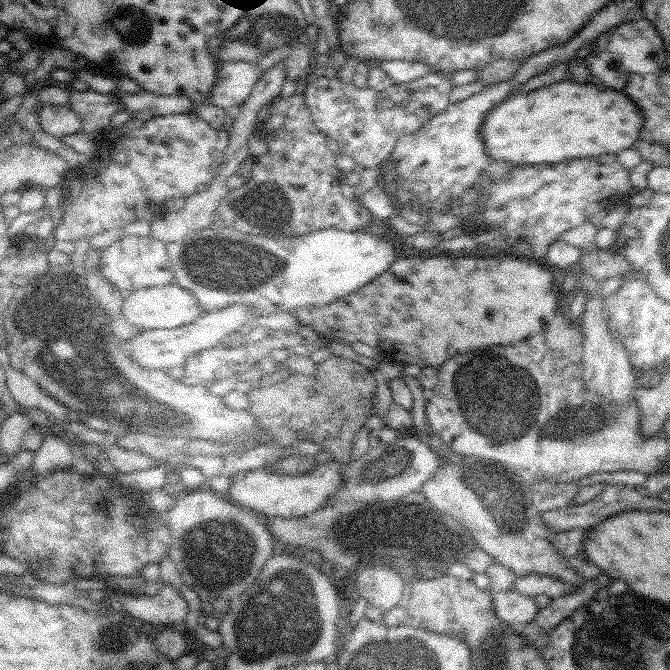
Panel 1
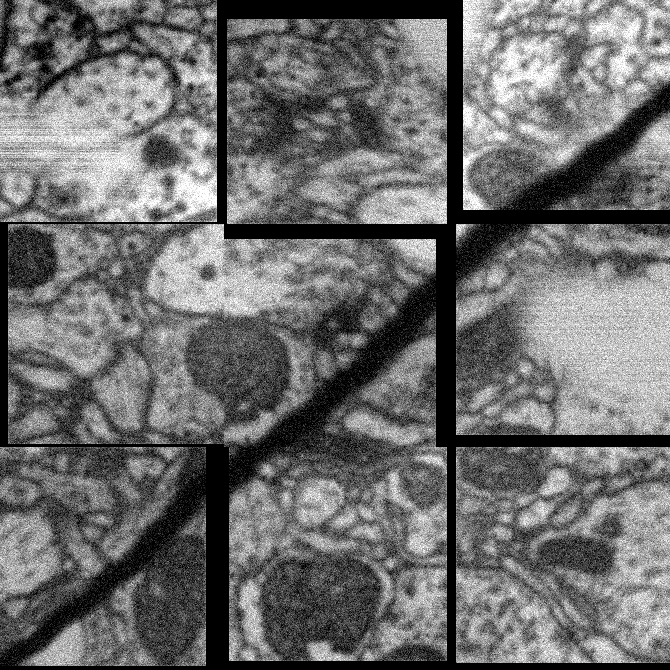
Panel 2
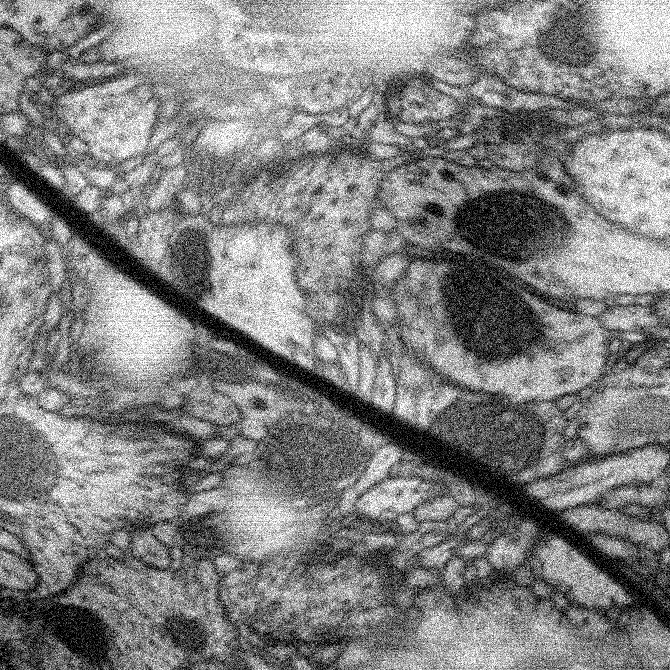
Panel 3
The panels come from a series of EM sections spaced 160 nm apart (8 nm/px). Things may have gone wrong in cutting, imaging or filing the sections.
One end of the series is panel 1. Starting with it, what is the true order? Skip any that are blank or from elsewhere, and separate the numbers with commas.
1, 2, 3

